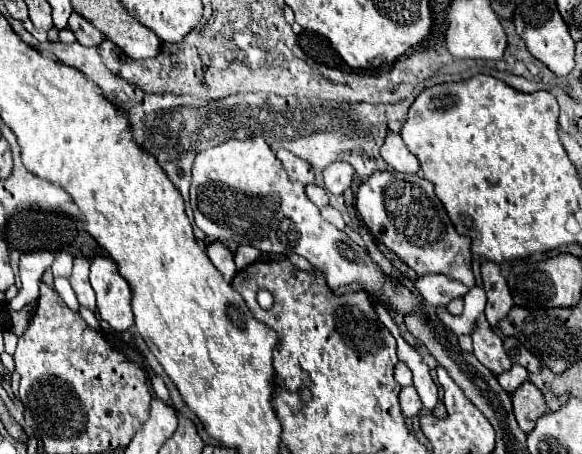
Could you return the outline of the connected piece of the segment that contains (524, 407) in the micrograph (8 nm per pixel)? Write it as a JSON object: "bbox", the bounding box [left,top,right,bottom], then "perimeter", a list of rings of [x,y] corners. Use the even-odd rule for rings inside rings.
{"bbox":[512,382,548,432],"perimeter":[[[526,382],[522,384],[514,394],[512,394],[512,404],[514,404],[514,414],[516,414],[516,420],[522,428],[522,432],[530,432],[536,424],[536,420],[544,414],[548,414],[548,406],[546,406],[546,400],[542,396],[542,392]]]}

